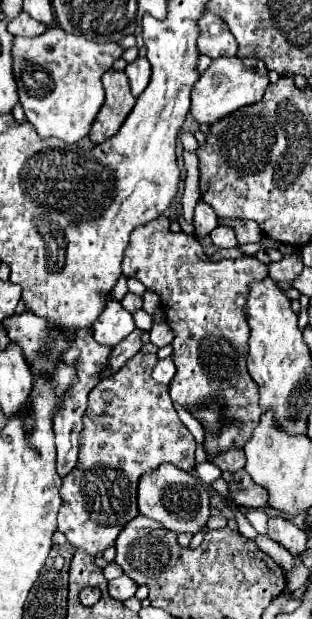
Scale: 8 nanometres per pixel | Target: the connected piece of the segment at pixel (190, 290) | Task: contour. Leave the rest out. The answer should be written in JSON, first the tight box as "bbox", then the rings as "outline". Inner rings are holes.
{"bbox":[122,217,268,455],"outline":[[[160,217],[132,233],[122,271],[126,277],[136,277],[160,297],[166,325],[174,331],[170,345],[174,347],[172,361],[176,375],[168,387],[172,403],[182,405],[190,415],[198,415],[202,409],[208,409],[210,403],[218,399],[224,401],[222,413],[228,421],[218,429],[218,435],[204,429],[202,447],[206,455],[220,455],[244,447],[258,425],[262,409],[258,403],[258,387],[246,369],[250,329],[242,307],[248,297],[248,283],[264,279],[268,267],[256,257],[212,263],[202,253],[196,237],[182,231],[172,233],[170,221]]]}

